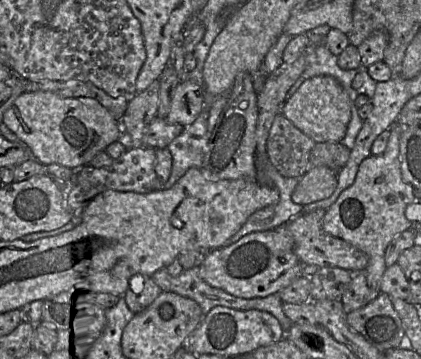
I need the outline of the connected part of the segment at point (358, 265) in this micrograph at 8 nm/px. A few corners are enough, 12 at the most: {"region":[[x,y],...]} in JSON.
{"region":[[325,209],[285,224],[304,265],[364,271],[368,256],[327,233]]}

